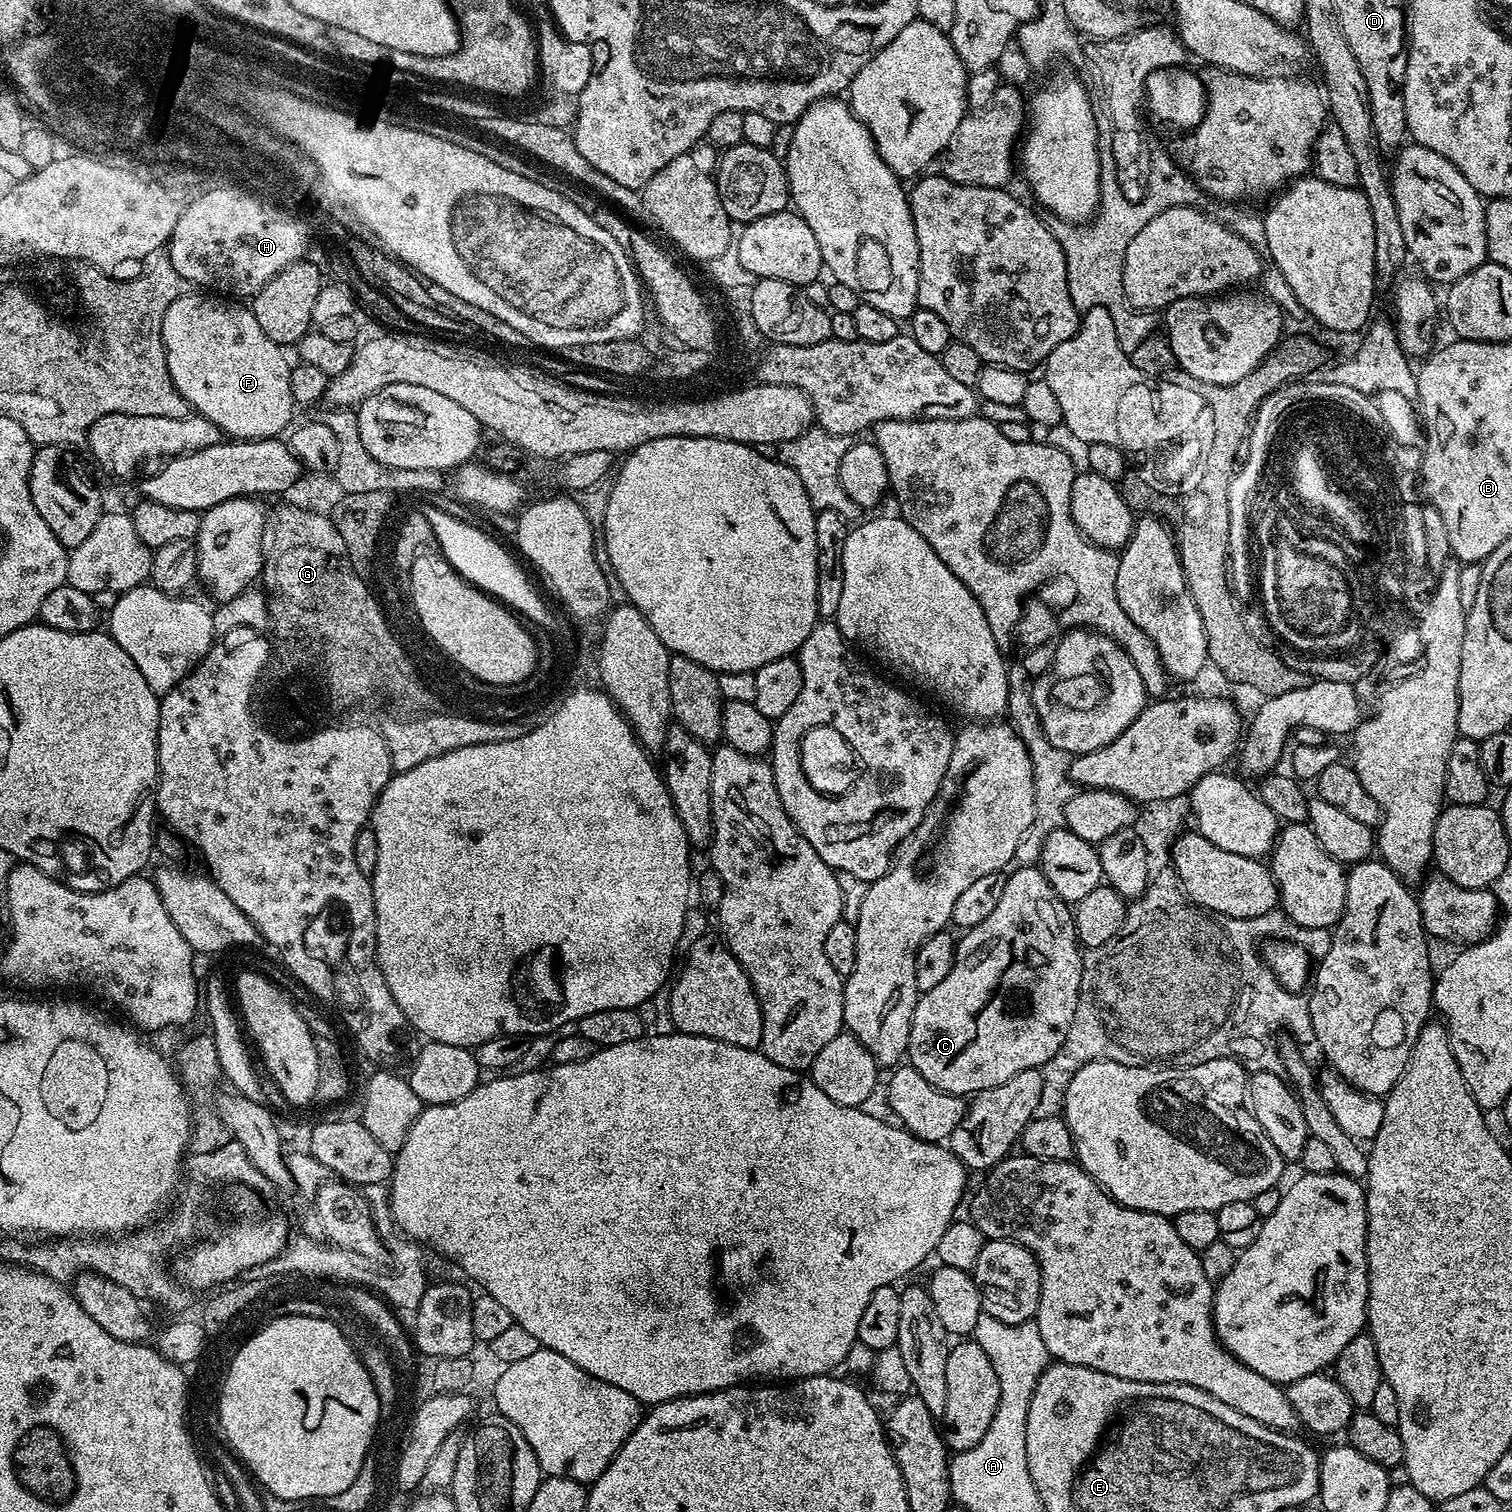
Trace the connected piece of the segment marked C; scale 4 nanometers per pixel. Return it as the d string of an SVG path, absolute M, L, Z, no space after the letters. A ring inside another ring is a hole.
M1039 867L1020 868L1017 872L1011 872L1007 873L1006 890L1002 890L1002 899L998 902L997 908L983 922L978 922L978 926L967 929L959 937L954 966L950 966L950 974L946 974L946 979L939 986L934 986L934 990L923 993L917 999L914 1018L910 1022L907 1063L912 1064L914 1070L918 1070L918 1074L922 1074L922 1078L926 1078L926 1082L930 1082L930 1086L934 1086L946 1094L971 1098L977 1092L990 1090L990 1086L1002 1086L1002 1082L1006 1082L1006 1078L1014 1078L1014 1074L1018 1074L1022 1070L1043 1069L1044 1064L1050 1062L1050 1058L1054 1058L1054 1054L1058 1054L1062 1042L1066 1042L1066 1034L1070 1034L1070 1022L1074 1022L1074 1010L1078 1010L1078 994L1082 986L1084 958L1082 945L1076 939L1073 909L1062 898L1058 898L1058 894L1054 894L1050 882L1046 882Z

